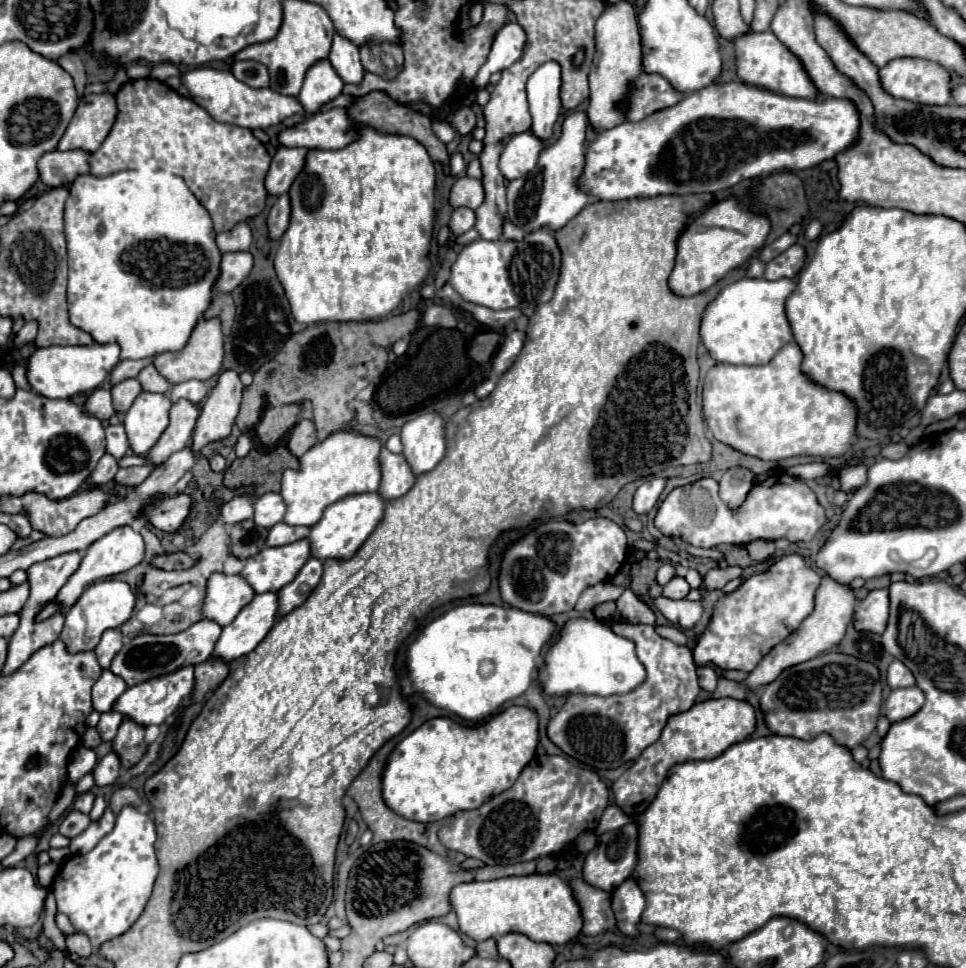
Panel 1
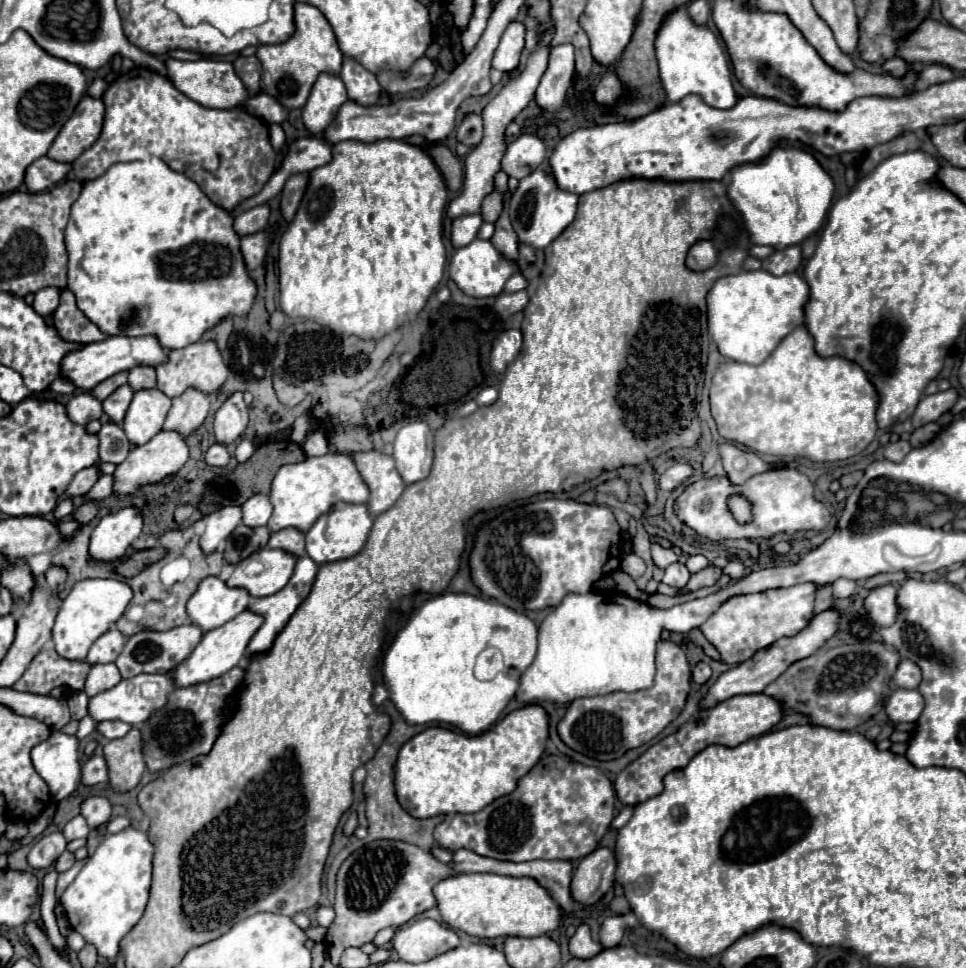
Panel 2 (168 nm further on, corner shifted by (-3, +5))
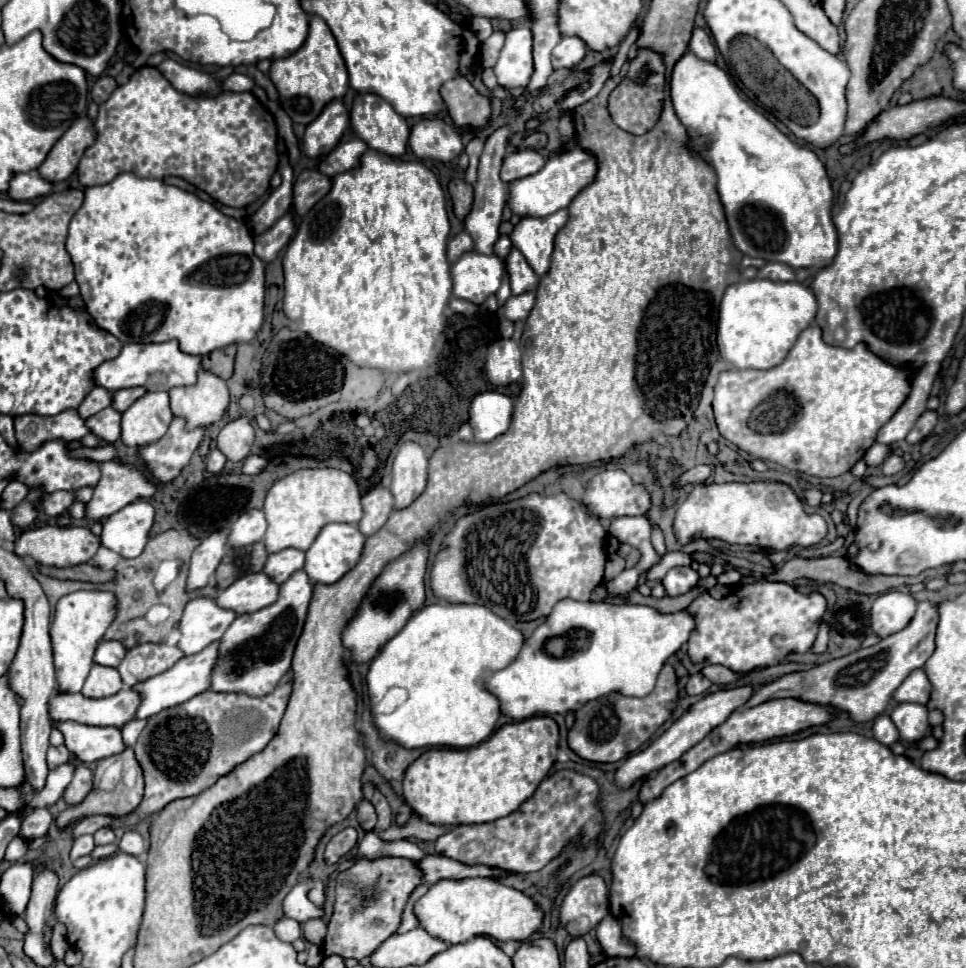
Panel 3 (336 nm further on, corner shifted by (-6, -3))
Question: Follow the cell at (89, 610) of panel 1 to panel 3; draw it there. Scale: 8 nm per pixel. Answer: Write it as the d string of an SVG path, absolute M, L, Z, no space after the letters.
M80 590L66 594L58 600L54 620L50 626L50 638L54 648L54 666L56 666L56 678L58 688L64 692L80 692L84 680L92 668L92 656L96 652L98 642L102 640L104 632L112 624L118 612L118 600L112 592L100 592L100 590Z

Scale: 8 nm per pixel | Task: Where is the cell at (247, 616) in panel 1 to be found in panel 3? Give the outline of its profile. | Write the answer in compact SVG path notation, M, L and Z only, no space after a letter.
M212 642L202 652L194 654L194 656L180 658L170 670L158 674L154 678L148 678L146 682L140 682L140 684L132 686L142 696L142 702L140 702L138 712L136 712L136 718L148 718L152 714L158 714L164 708L178 706L178 704L186 702L186 700L206 692L210 688L210 672L214 672L214 664L218 662L218 644L220 642Z

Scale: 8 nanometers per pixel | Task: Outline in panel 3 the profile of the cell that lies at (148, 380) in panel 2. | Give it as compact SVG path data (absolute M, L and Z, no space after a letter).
M126 388L126 390L118 390L112 394L112 406L120 412L124 412L126 408L130 408L130 404L134 404L134 400L138 400L140 396L144 396L148 390L146 388Z

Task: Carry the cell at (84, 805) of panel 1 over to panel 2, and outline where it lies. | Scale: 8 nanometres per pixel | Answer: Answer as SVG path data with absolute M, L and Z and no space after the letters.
M91 796L91 798L87 798L83 802L81 814L85 816L85 820L91 826L91 830L95 830L95 828L99 828L99 826L109 822L109 818L111 818L111 804L103 796Z

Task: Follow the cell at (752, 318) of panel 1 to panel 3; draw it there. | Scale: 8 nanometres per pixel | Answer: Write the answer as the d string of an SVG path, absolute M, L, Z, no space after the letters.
M754 278L732 284L722 298L722 318L718 316L720 356L738 370L774 368L786 358L798 334L814 322L816 310L818 302L814 292L800 282Z

